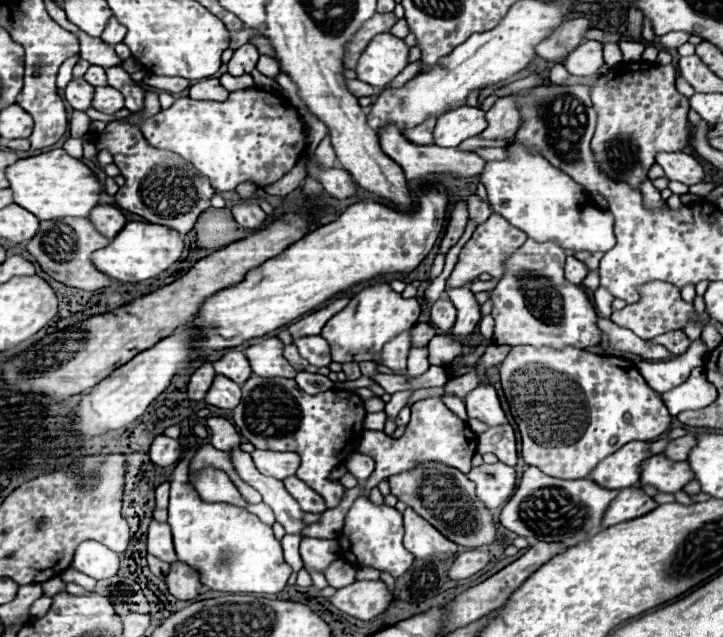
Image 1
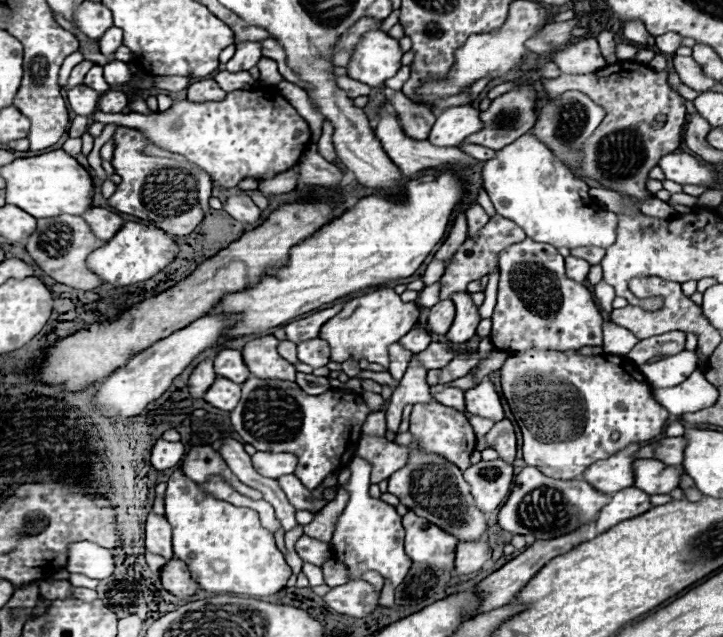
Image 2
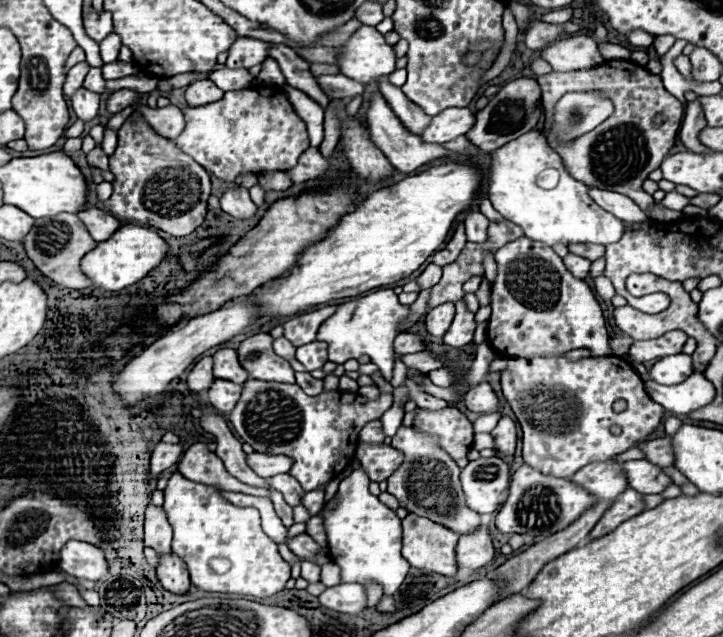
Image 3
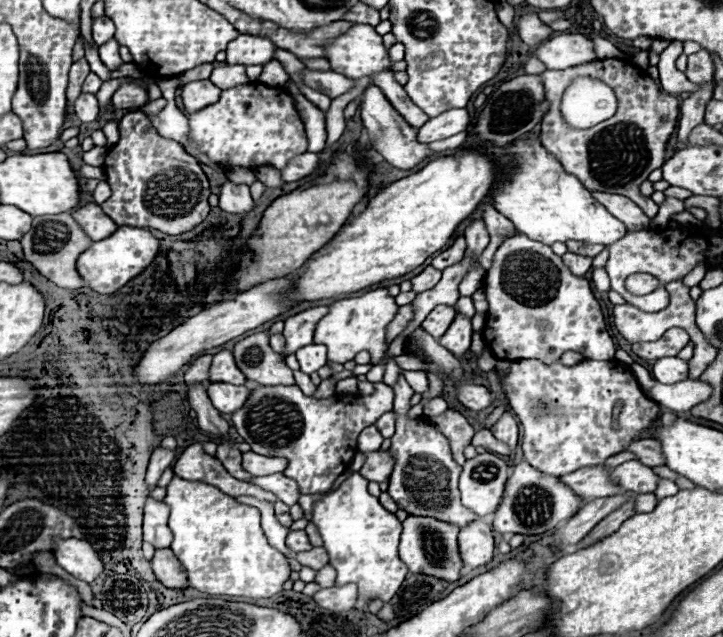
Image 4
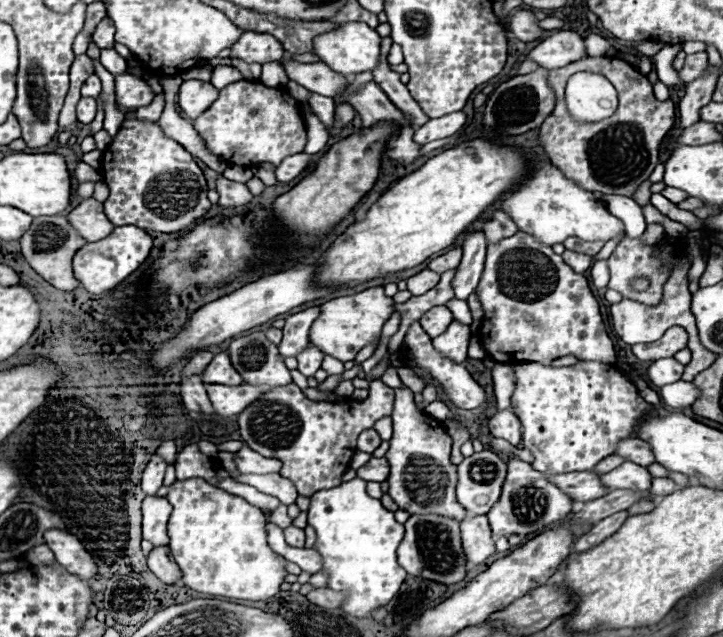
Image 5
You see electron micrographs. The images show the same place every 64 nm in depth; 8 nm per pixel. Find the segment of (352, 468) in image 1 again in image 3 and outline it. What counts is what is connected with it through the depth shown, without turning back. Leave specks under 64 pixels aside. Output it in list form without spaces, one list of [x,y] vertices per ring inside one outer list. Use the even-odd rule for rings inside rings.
[[[354,470],[348,478],[340,482],[340,488],[334,496],[338,506],[334,506],[332,510],[322,508],[320,516],[324,518],[332,562],[340,566],[340,580],[358,582],[362,586],[372,580],[382,586],[384,596],[392,596],[410,570],[410,564],[406,564],[400,554],[402,526],[394,510],[376,502],[376,496],[368,492],[368,484],[370,480],[364,470]]]

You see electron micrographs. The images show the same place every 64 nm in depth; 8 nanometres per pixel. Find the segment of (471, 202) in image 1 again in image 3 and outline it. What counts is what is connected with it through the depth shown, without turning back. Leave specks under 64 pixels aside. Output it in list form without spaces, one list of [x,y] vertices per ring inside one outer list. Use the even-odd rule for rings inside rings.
[[[470,212],[468,218],[464,220],[464,226],[466,226],[466,236],[468,236],[468,242],[474,242],[474,244],[484,244],[488,234],[488,218],[482,214],[482,212]]]

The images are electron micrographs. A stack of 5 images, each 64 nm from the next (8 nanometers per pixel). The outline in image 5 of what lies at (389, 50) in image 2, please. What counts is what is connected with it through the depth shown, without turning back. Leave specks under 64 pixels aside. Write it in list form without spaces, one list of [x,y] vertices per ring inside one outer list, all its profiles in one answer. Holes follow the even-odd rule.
[[[344,22],[336,30],[330,30],[314,38],[314,54],[328,64],[334,72],[344,76],[354,76],[364,70],[374,70],[380,56],[380,36],[374,28],[364,22]]]

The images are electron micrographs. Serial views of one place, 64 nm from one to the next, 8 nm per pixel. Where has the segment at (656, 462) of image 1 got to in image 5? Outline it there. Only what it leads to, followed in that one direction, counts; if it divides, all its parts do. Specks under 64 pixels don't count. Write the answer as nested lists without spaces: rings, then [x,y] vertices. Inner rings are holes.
[[[624,462],[618,468],[610,470],[608,474],[600,476],[604,488],[628,488],[628,490],[646,490],[652,486],[652,476],[644,466],[634,462]]]

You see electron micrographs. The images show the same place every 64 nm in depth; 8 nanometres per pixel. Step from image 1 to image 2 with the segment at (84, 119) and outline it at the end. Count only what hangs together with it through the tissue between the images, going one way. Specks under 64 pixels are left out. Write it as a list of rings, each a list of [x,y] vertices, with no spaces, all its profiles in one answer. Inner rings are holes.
[[[74,116],[72,124],[70,124],[70,130],[68,130],[68,136],[70,138],[80,138],[88,128],[88,118],[84,116]]]

